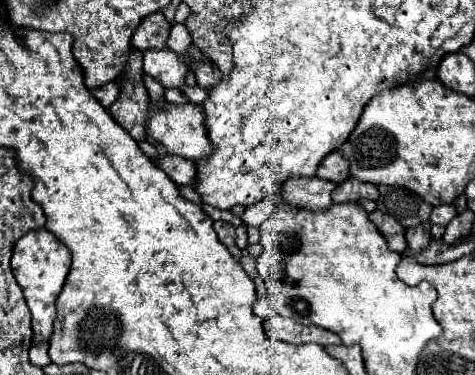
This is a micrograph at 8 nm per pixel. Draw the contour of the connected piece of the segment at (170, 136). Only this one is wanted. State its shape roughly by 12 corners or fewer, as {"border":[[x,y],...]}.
{"border":[[199,105],[149,109],[147,135],[171,155],[207,157]]}

